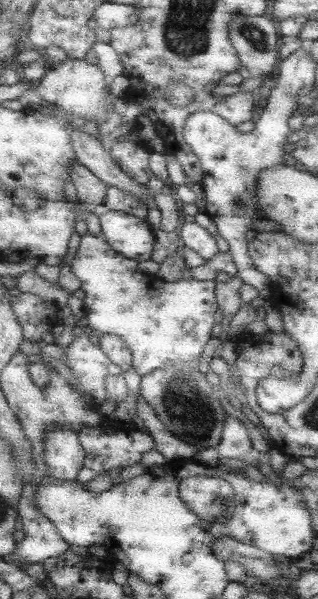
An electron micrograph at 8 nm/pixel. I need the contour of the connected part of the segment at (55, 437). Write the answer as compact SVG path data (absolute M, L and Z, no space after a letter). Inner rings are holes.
M55 429L47 437L47 469L49 477L57 481L75 483L81 469L85 469L87 451L81 445L79 431L75 429Z

